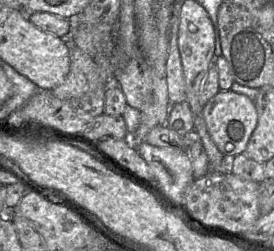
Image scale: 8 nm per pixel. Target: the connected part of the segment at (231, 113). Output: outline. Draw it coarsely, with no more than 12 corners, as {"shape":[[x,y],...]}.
{"shape":[[220,90],[203,106],[226,161],[245,152],[257,125],[254,101]]}

